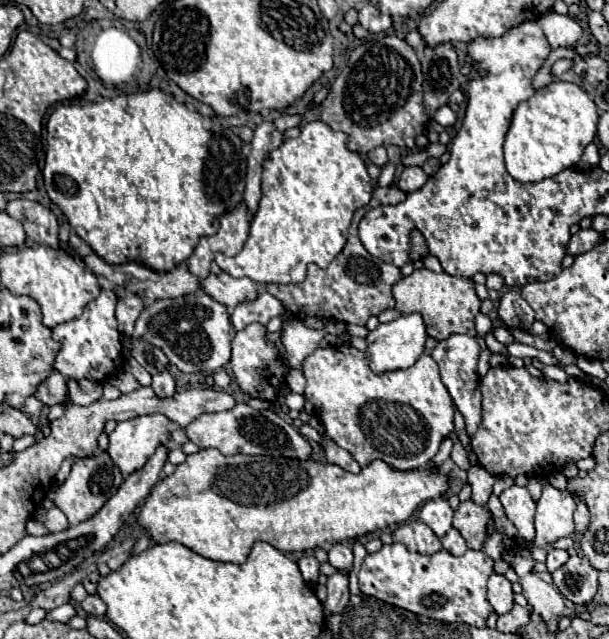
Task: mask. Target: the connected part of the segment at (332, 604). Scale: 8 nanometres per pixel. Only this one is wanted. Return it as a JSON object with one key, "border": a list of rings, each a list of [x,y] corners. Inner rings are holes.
{"border":[[[339,571],[337,575],[331,575],[327,581],[327,599],[323,601],[323,613],[325,617],[337,615],[345,609],[349,601],[349,585],[347,585],[347,573]]]}

